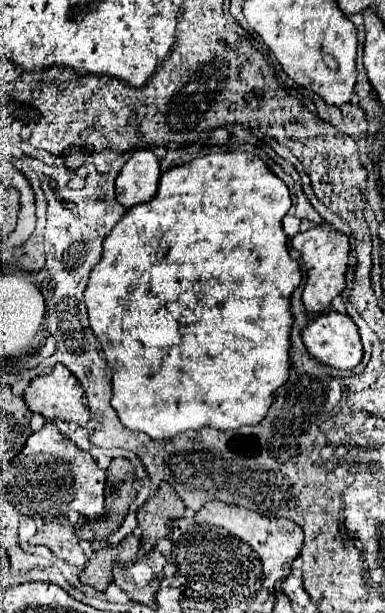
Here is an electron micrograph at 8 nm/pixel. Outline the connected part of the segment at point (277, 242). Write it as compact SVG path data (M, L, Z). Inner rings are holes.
M149 149L133 151L131 159L123 165L115 181L117 201L129 211L103 241L103 257L93 267L89 285L85 289L85 303L89 311L91 329L101 343L107 363L115 367L111 405L127 429L143 431L151 439L171 439L187 429L201 429L203 425L211 425L215 429L239 429L243 425L257 425L261 417L265 417L275 389L285 383L285 377L289 377L289 329L291 329L289 299L293 289L301 283L299 263L289 255L287 235L281 229L281 219L287 215L291 207L287 185L277 175L273 175L259 157L241 151L211 153L169 169L167 173L163 173L161 181L159 177L161 177L159 159Z

